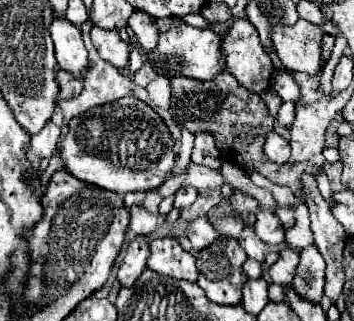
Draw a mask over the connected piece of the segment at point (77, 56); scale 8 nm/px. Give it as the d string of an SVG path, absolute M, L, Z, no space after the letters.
M54 19L50 33L58 67L68 71L72 77L82 77L88 69L88 51L84 47L80 31L66 19Z

